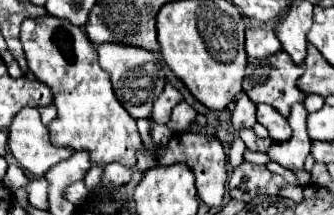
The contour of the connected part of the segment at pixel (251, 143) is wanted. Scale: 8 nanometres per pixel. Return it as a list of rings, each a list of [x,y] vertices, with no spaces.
[[[243,128],[241,130],[241,138],[243,138],[247,150],[251,150],[251,152],[263,152],[263,154],[267,154],[267,146],[271,146],[271,142],[275,142],[273,138],[265,138],[265,140],[257,138],[251,128]]]

